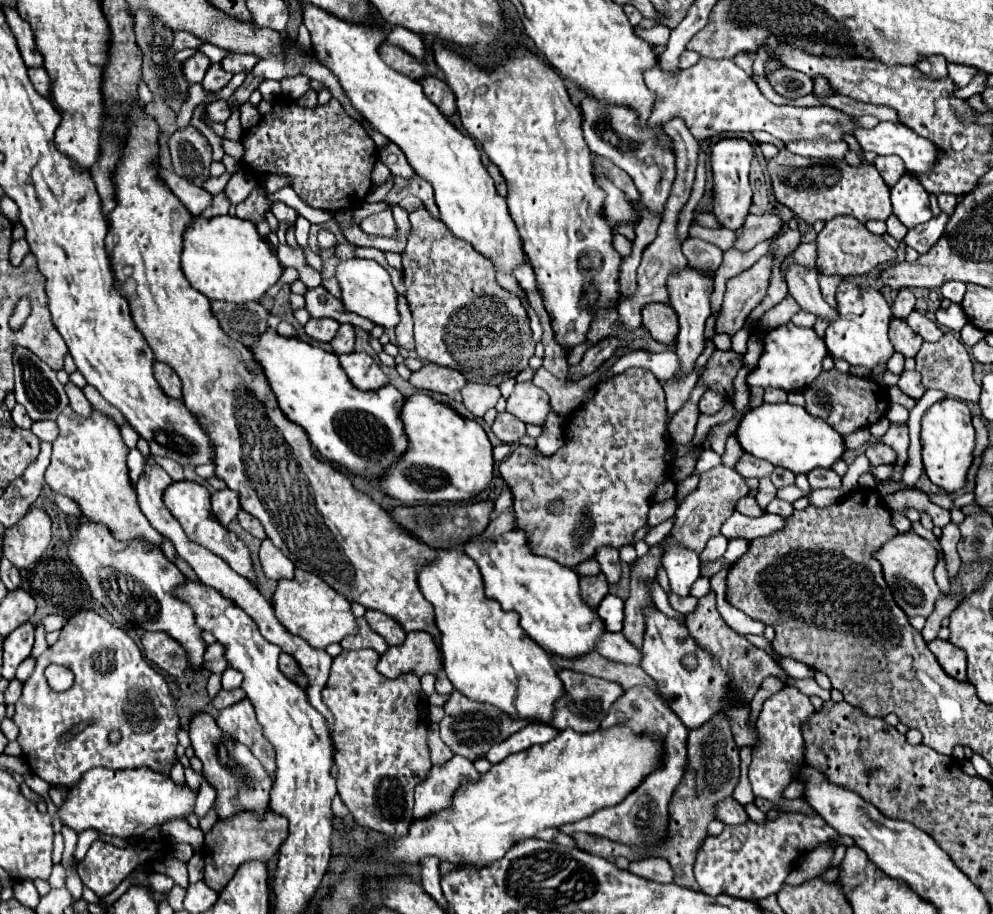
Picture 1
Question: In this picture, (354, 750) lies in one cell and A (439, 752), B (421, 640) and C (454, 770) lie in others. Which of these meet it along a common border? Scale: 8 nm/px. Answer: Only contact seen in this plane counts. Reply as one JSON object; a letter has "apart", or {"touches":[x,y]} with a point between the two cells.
{"A":{"touches":[428,745]},"B":{"touches":[390,677]},"C":{"touches":[414,791]}}

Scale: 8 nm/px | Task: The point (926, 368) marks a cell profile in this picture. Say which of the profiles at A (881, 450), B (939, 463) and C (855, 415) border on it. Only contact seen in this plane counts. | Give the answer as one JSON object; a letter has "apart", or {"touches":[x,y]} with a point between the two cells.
{"A":"apart","B":{"touches":[957,398]},"C":"apart"}

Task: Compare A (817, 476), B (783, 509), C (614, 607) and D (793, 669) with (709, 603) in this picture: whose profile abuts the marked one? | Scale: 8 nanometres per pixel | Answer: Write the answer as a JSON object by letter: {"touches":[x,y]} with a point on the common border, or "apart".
{"A":"apart","B":"apart","C":"apart","D":{"touches":[781,668]}}

